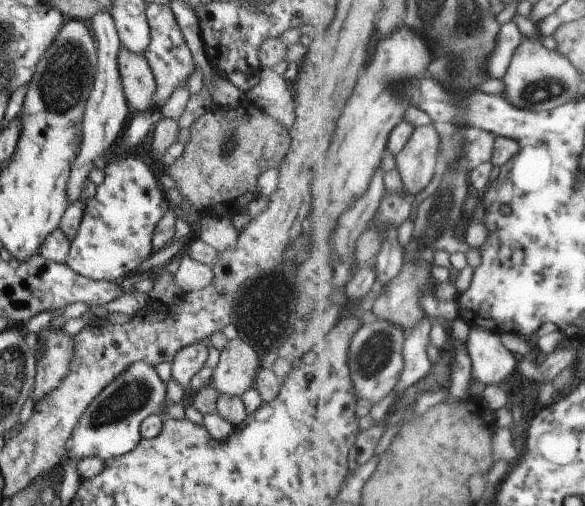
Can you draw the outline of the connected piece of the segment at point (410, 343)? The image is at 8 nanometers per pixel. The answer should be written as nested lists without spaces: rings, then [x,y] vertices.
[[[428,315],[416,325],[416,329],[407,335],[404,346],[407,366],[400,376],[400,381],[395,387],[396,394],[400,396],[409,387],[416,385],[419,380],[424,379],[433,364],[428,357],[428,345],[430,345],[430,329],[432,329],[432,318]]]

